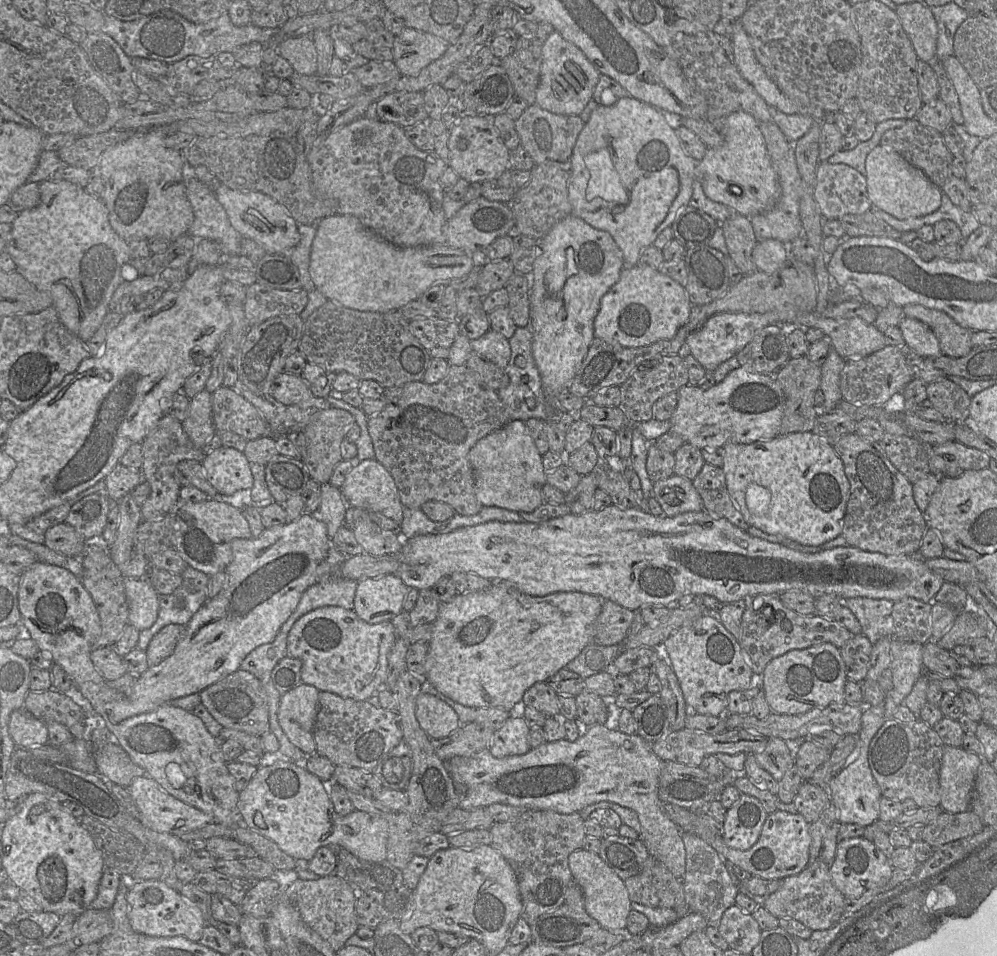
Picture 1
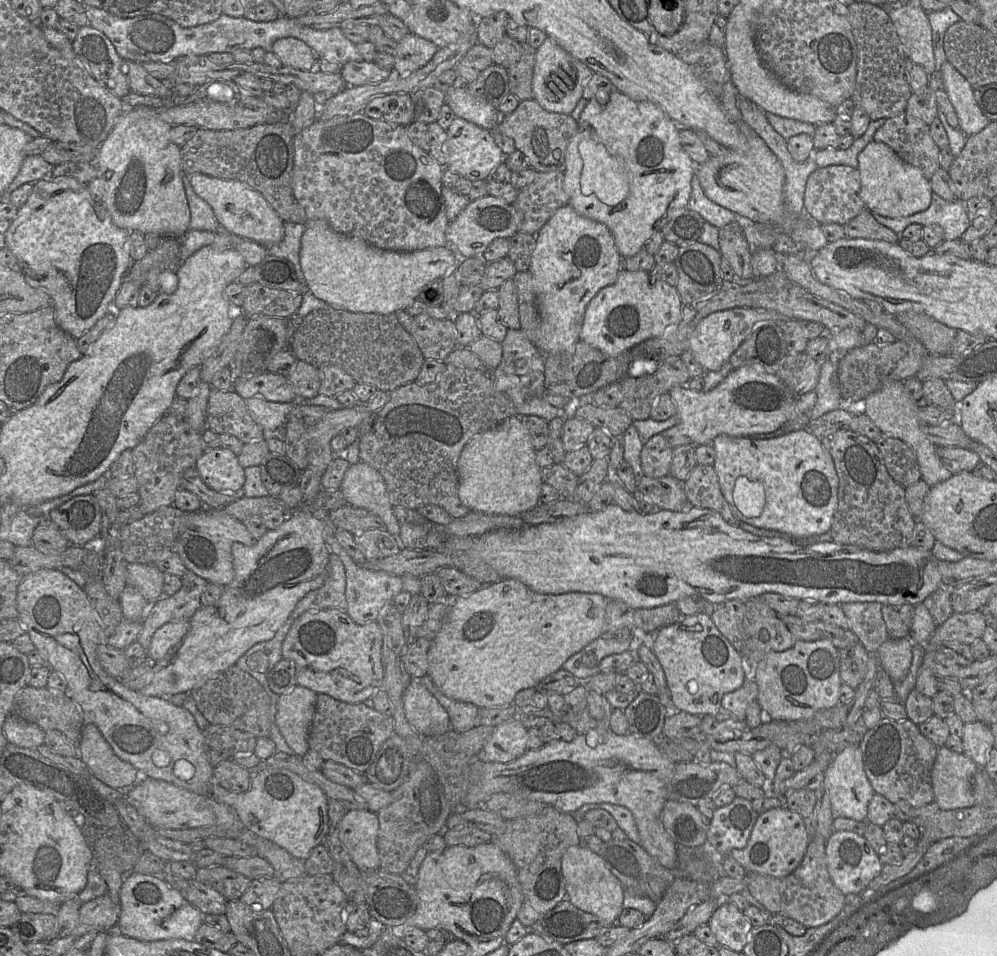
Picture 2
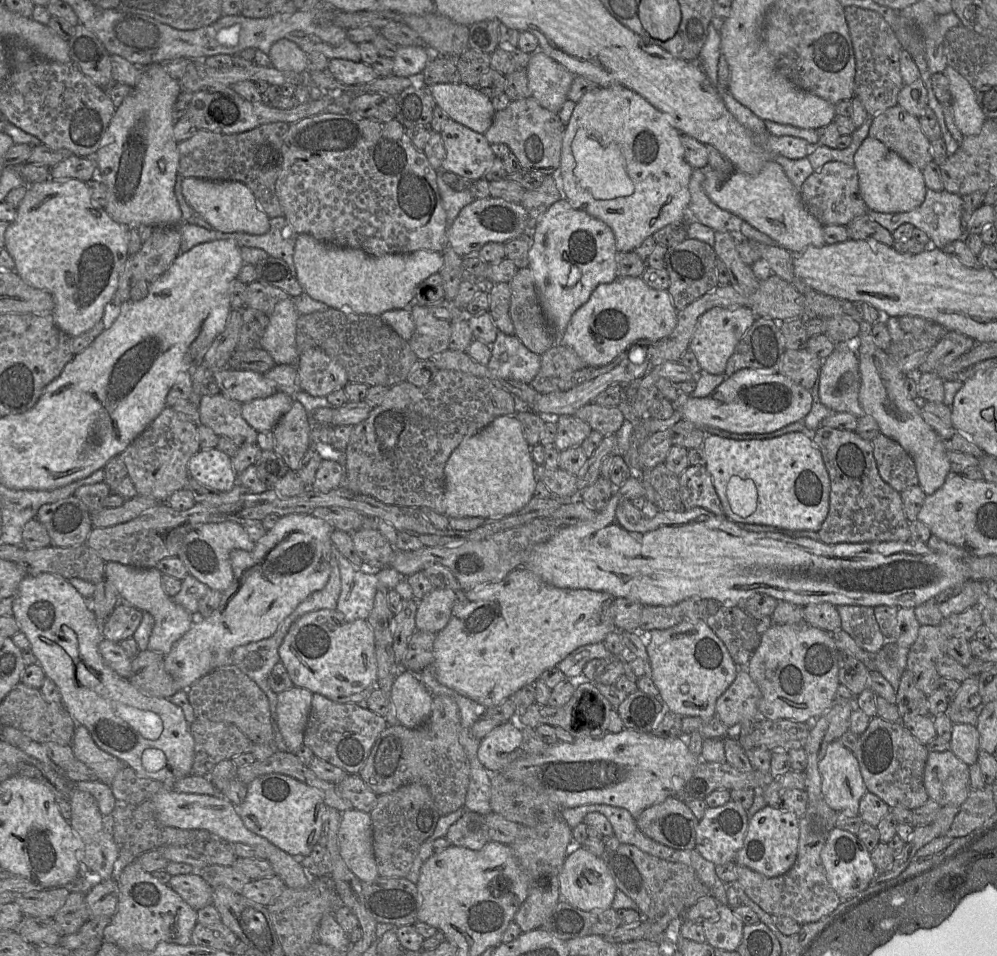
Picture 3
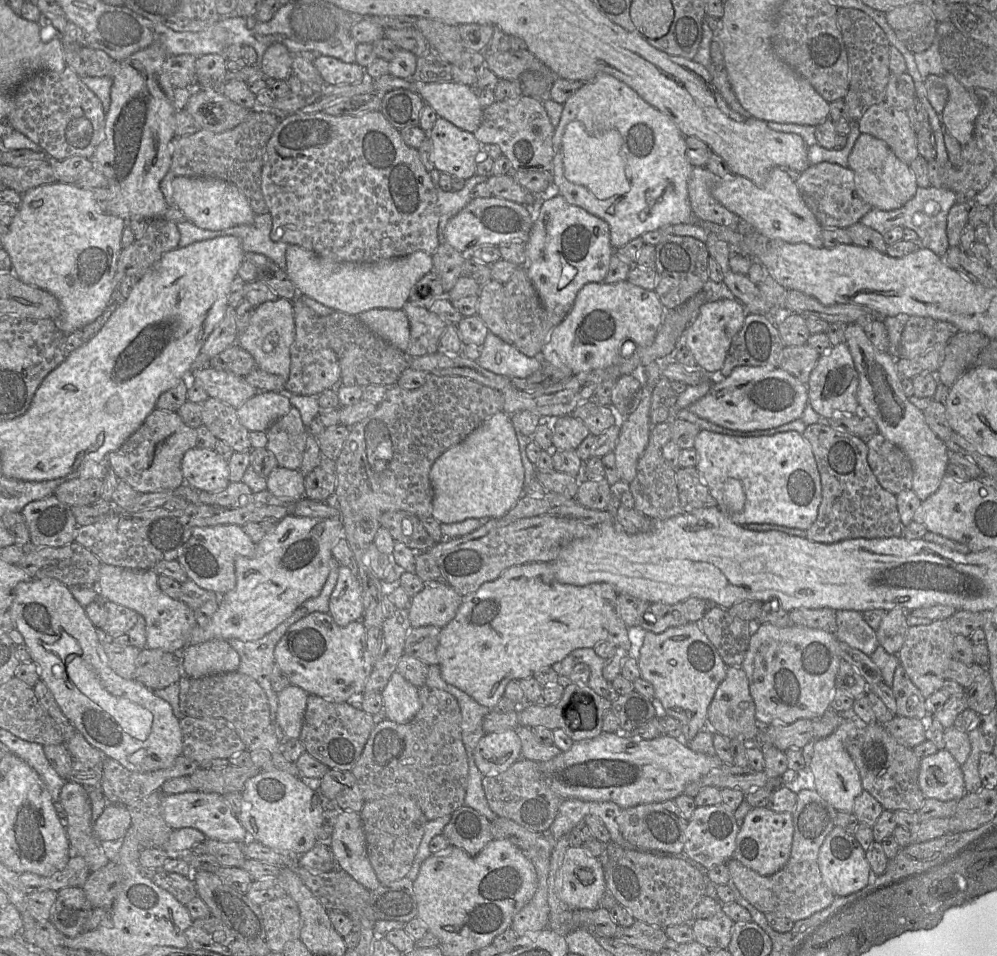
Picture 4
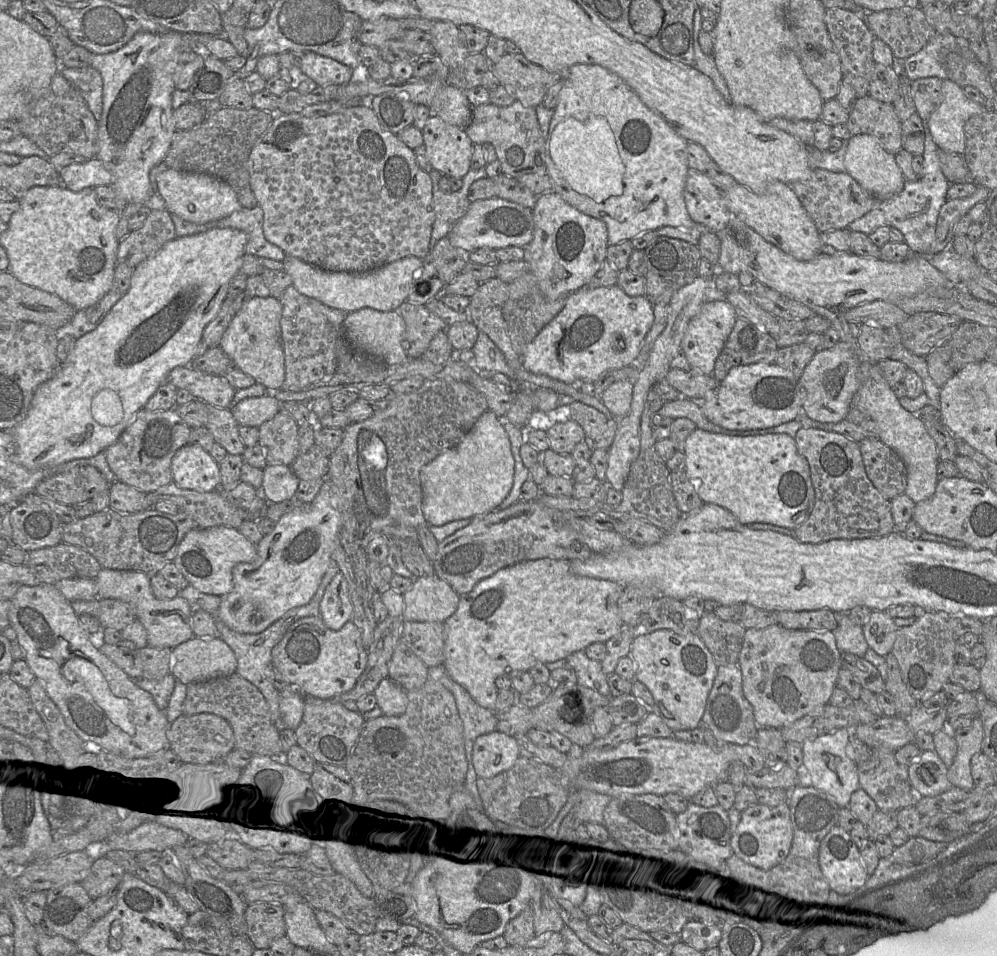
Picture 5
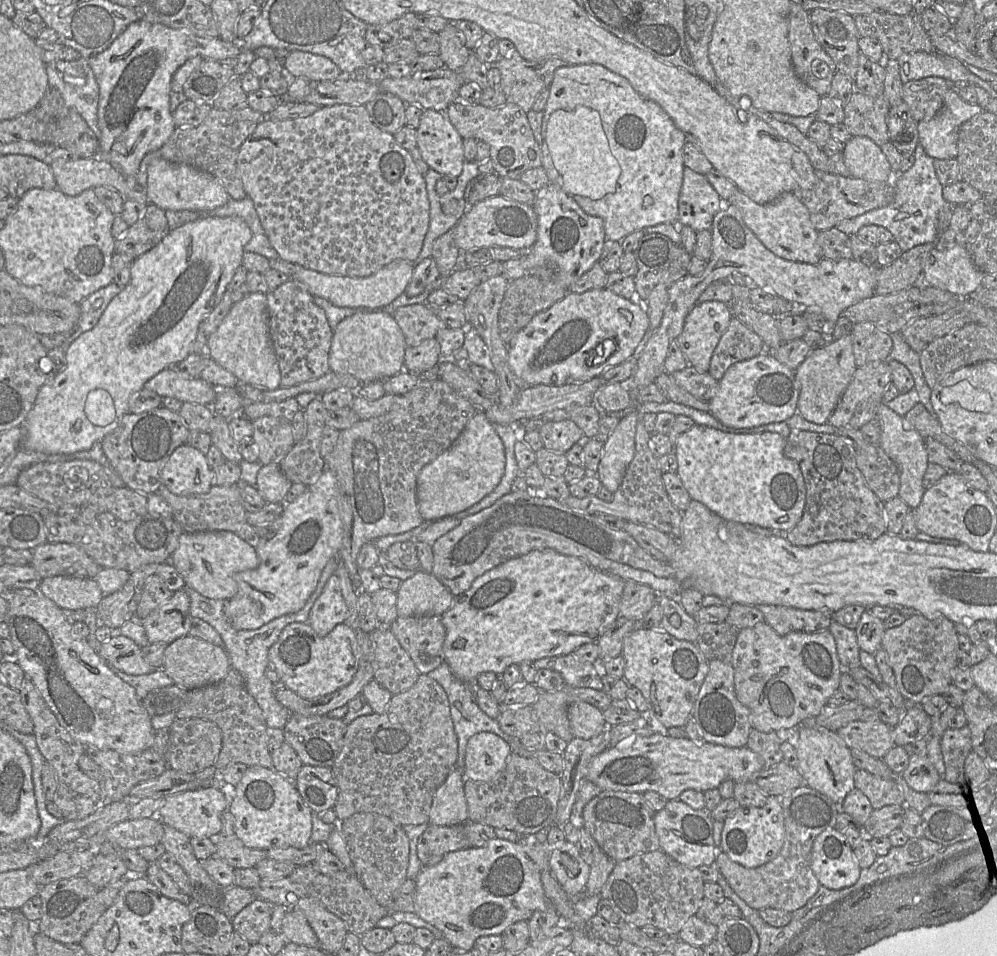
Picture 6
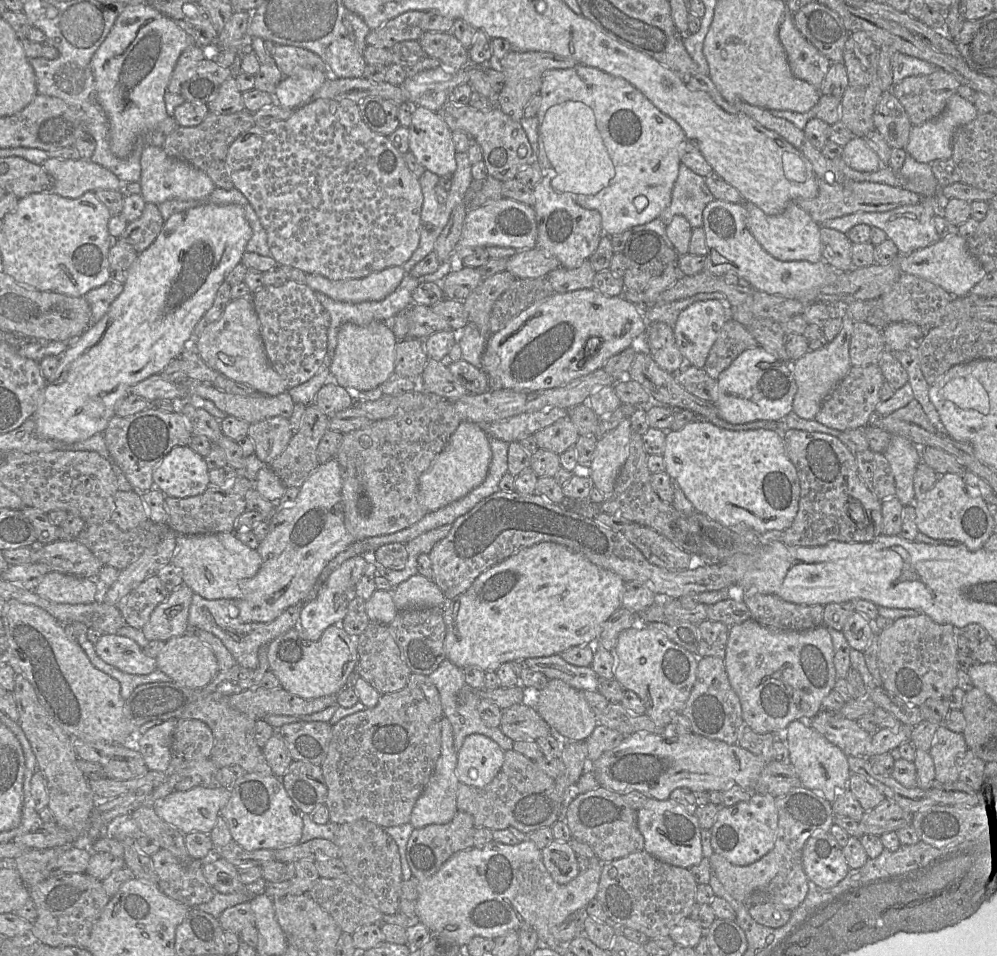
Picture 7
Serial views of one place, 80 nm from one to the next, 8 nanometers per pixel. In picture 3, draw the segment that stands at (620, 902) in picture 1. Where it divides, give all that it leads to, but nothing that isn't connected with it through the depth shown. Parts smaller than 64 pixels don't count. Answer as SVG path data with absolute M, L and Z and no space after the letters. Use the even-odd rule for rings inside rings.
M574 845L567 855L559 873L560 900L584 910L605 910L611 908L617 886L605 862L586 851L580 845Z

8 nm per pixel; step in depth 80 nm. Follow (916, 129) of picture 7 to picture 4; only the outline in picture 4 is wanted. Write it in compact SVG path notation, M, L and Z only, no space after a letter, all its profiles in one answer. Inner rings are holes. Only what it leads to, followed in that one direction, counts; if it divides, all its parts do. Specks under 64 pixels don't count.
M946 72L943 78L948 89L948 100L940 114L943 134L946 127L963 146L974 137L975 121L981 111L971 98L969 89L951 73Z

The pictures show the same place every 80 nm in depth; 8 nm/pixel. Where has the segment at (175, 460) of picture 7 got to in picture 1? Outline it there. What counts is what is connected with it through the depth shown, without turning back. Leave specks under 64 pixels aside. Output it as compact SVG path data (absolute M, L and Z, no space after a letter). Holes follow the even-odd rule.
M220 447L207 453L202 460L204 477L222 496L251 489L253 476L244 452L231 447Z

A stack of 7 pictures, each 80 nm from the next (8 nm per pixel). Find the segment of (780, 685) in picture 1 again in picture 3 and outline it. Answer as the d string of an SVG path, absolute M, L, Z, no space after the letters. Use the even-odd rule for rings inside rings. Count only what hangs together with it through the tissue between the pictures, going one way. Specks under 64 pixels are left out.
M805 622L798 624L773 624L762 635L757 649L748 665L748 673L758 686L761 698L758 710L767 720L791 720L808 722L823 715L834 705L834 696L839 683L839 650L830 633Z

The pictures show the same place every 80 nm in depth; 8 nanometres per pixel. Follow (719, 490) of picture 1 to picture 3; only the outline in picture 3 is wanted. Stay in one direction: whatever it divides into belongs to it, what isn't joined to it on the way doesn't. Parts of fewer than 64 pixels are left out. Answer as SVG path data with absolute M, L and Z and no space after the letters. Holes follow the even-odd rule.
M689 466L678 477L684 510L704 508L718 516L725 516L720 498L706 466Z

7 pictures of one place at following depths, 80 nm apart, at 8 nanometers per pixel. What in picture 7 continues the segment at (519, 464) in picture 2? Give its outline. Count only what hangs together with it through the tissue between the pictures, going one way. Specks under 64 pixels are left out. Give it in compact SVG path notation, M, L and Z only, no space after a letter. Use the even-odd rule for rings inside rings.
M462 421L418 481L418 500L427 512L437 511L479 487L487 478L492 452L490 437L477 423Z

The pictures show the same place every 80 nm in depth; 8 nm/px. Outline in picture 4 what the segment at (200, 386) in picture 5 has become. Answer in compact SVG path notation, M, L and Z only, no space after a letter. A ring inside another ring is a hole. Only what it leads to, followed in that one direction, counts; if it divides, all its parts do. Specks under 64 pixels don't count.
M215 368L192 370L192 380L200 384L209 397L216 398L234 408L241 407L259 390L251 386L243 376Z

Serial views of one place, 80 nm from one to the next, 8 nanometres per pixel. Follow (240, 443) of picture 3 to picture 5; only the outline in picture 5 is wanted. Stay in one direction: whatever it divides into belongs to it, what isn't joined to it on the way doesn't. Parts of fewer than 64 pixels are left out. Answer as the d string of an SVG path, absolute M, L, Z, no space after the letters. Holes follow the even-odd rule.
M207 405L207 429L216 443L225 448L228 454L243 455L246 448L239 435L239 423L231 409Z

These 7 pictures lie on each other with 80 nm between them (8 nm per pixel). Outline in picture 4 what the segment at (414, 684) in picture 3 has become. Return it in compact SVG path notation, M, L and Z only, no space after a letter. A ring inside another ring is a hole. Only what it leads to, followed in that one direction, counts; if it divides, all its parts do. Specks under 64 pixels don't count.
M394 672L381 691L386 719L399 724L409 723L421 708L418 691L419 688Z

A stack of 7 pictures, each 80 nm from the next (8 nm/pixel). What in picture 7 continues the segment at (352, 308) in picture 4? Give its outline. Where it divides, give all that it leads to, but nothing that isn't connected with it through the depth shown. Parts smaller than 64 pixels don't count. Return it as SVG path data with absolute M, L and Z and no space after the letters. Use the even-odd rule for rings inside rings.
M391 266L364 278L330 280L319 274L307 273L306 284L315 292L351 303L380 301L391 294L407 274L402 266Z

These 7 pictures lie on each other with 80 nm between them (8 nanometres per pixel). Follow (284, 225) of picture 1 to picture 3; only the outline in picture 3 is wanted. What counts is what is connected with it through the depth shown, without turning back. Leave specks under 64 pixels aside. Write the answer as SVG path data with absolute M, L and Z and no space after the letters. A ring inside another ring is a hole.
M184 178L181 188L188 205L213 230L223 233L244 232L252 235L262 235L268 232L270 228L270 217L259 208L252 191L241 182Z

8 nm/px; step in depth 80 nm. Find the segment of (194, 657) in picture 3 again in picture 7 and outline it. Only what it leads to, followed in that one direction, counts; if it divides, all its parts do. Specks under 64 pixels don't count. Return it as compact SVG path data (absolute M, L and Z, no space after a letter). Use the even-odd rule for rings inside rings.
M333 457L320 464L305 480L294 501L285 508L278 508L270 518L270 530L256 549L262 557L262 566L254 577L241 582L241 599L237 605L242 622L271 622L287 608L306 600L311 592L318 589L319 576L324 567L354 542L344 524L342 486L342 468Z

